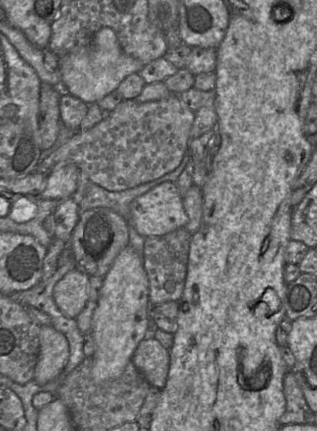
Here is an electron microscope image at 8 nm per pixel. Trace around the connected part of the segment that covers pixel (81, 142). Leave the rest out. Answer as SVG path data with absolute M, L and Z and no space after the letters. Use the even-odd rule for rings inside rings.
M178 94L167 98L139 102L123 100L110 116L90 130L76 132L61 147L41 160L35 172L49 174L58 163L73 163L80 171L86 173L89 180L109 191L124 191L143 183L158 179L175 170L181 163L190 140L190 131L194 123L195 112L191 111L180 99Z

